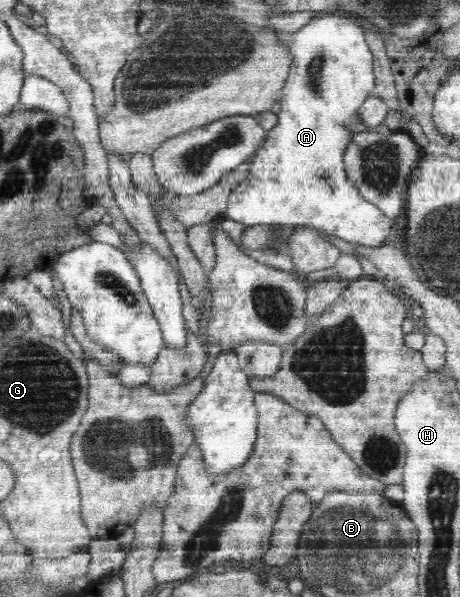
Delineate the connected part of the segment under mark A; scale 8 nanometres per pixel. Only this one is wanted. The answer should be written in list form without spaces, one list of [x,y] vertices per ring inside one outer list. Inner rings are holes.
[[[327,16],[323,18],[325,22],[309,22],[292,33],[291,44],[288,46],[288,51],[291,53],[293,60],[290,63],[290,71],[284,87],[280,92],[281,111],[278,115],[278,122],[272,130],[268,132],[268,139],[260,146],[259,150],[249,161],[250,171],[231,192],[228,198],[228,209],[225,217],[241,222],[246,226],[257,225],[284,225],[294,228],[299,225],[309,225],[315,227],[317,230],[324,231],[327,234],[332,234],[345,240],[351,244],[357,244],[359,247],[380,247],[381,244],[393,241],[393,218],[385,215],[383,211],[373,203],[370,203],[364,196],[360,195],[359,189],[355,184],[351,183],[348,179],[342,156],[346,150],[346,145],[349,144],[350,138],[355,134],[349,130],[348,126],[351,124],[361,123],[358,120],[357,111],[359,107],[365,102],[365,99],[370,96],[371,91],[375,86],[375,75],[373,70],[373,55],[371,49],[368,47],[365,32],[361,26],[357,26],[355,22],[339,22],[339,16]]]

